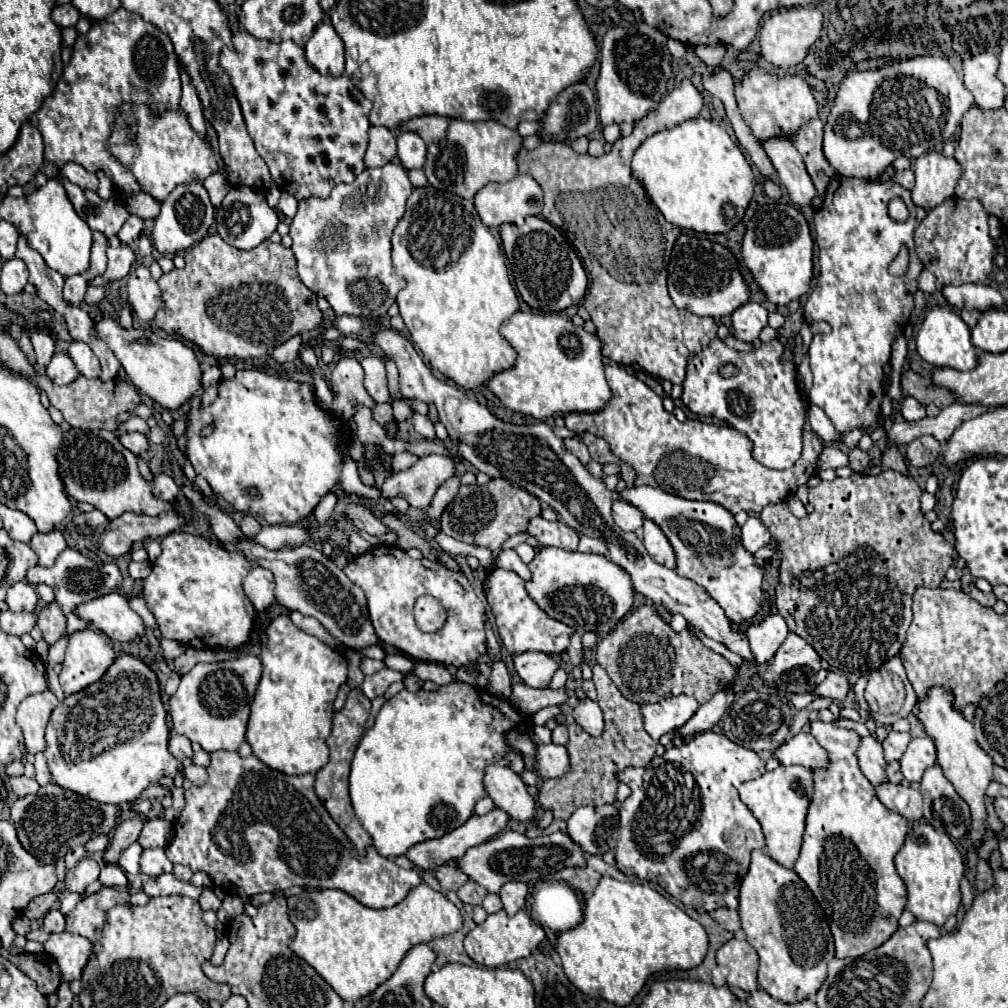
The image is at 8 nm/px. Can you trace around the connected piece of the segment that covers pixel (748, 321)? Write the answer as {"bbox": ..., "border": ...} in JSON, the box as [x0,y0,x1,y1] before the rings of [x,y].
{"bbox":[730,302,768,342],"border":[[[748,302],[730,314],[730,322],[734,338],[752,342],[758,338],[760,330],[768,324],[768,310],[756,302]]]}

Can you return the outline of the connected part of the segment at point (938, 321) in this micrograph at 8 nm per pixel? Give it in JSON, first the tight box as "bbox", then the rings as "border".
{"bbox":[914,306,978,370],"border":[[[934,306],[926,312],[914,340],[916,340],[916,350],[920,358],[926,360],[928,364],[948,366],[956,370],[972,370],[978,364],[976,348],[970,342],[970,328],[964,324],[964,320],[958,314],[954,314],[946,306]]]}

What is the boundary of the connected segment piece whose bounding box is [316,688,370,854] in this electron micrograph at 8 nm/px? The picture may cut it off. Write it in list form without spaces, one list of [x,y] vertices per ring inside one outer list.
[[[360,688],[350,690],[344,708],[334,714],[332,734],[326,740],[328,748],[330,748],[330,760],[328,760],[328,764],[324,768],[320,768],[316,772],[316,794],[318,794],[320,802],[326,806],[328,814],[342,828],[342,832],[352,840],[352,844],[356,846],[358,854],[366,854],[366,848],[370,846],[370,834],[364,830],[364,826],[356,818],[354,808],[350,804],[348,774],[350,774],[350,762],[352,762],[352,756],[356,752],[356,746],[358,746],[358,742],[360,742],[360,738],[362,738],[362,734],[366,730],[368,716],[370,716],[370,700],[360,692]]]

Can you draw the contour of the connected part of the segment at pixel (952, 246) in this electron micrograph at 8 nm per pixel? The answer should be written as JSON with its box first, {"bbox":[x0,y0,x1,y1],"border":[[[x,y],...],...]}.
{"bbox":[914,198,994,286],"border":[[[948,198],[932,208],[914,232],[916,254],[926,270],[934,272],[940,286],[960,286],[966,282],[984,282],[992,272],[994,244],[988,234],[988,214],[980,200]]]}

